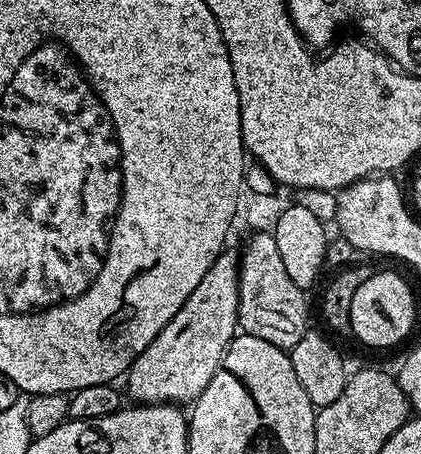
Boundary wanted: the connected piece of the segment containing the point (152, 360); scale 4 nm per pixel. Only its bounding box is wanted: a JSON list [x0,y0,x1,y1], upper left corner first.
[126,251,240,403]

